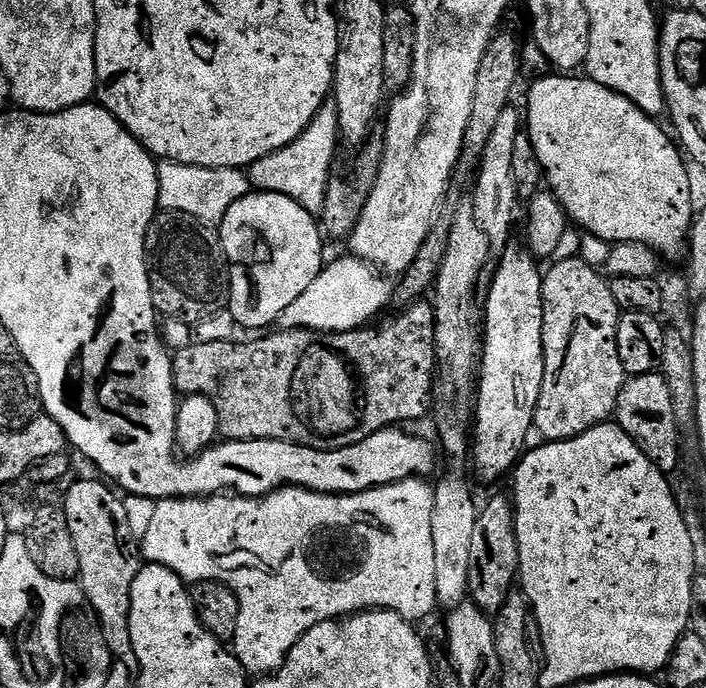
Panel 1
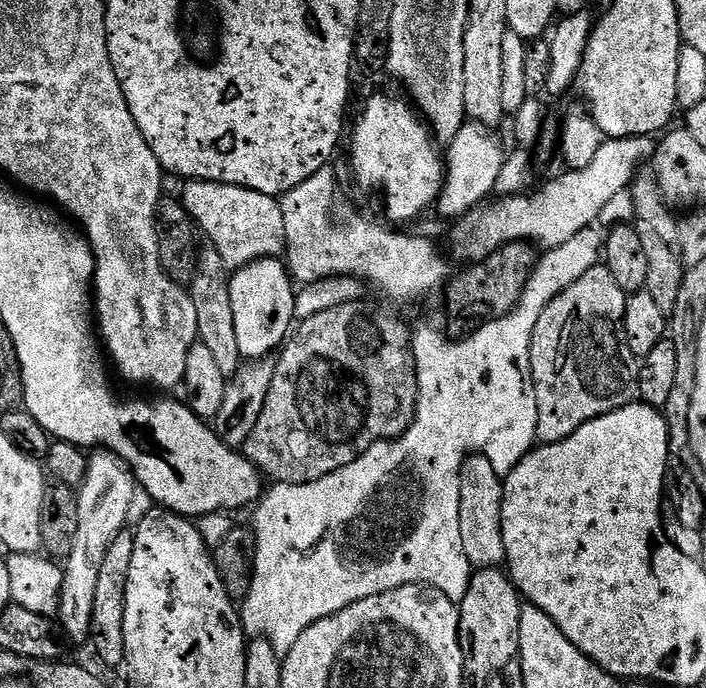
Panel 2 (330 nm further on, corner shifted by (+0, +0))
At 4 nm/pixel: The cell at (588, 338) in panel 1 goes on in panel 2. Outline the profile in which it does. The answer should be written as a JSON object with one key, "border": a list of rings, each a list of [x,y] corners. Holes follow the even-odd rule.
{"border":[[[597,266],[586,270],[578,282],[558,294],[546,310],[542,310],[542,318],[534,326],[532,345],[530,346],[530,362],[532,363],[532,381],[538,398],[538,430],[536,439],[541,445],[557,444],[574,430],[586,426],[594,418],[602,418],[637,399],[640,387],[640,360],[630,354],[630,346],[624,341],[624,315],[626,314],[626,294],[610,270]]]}

